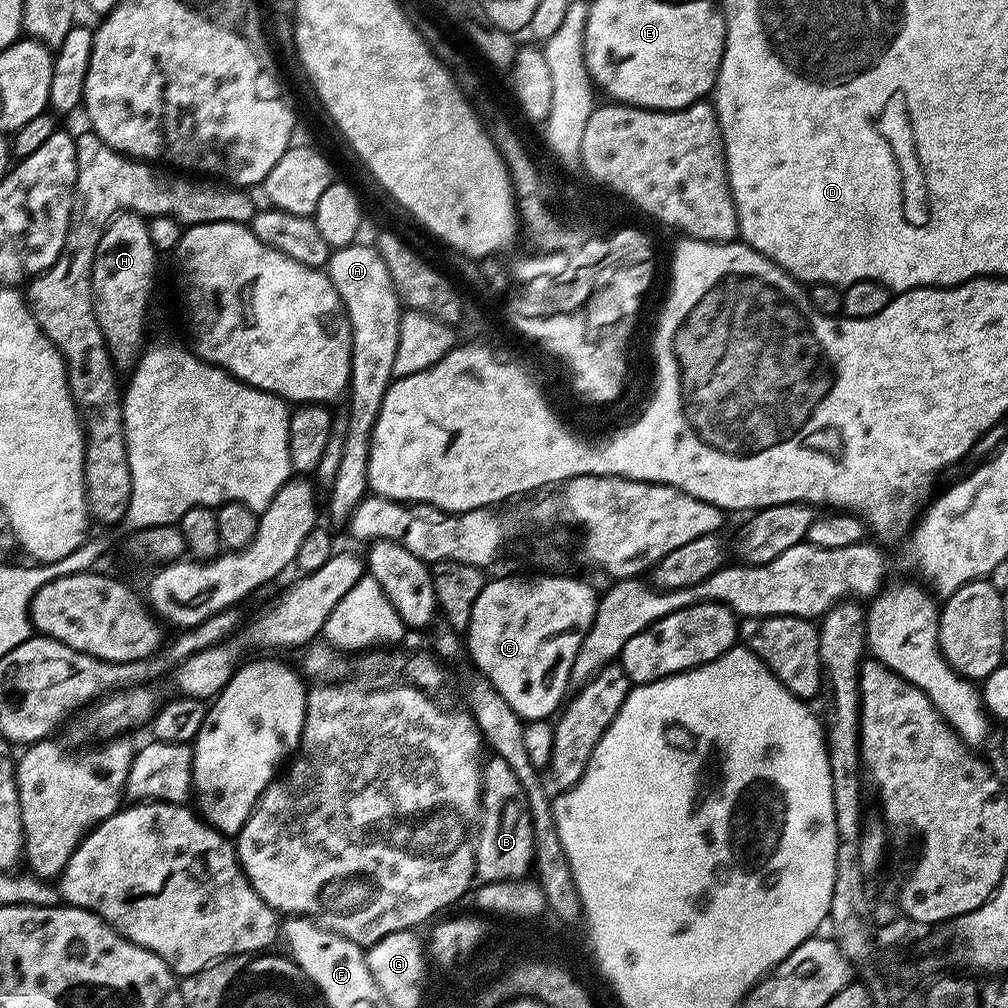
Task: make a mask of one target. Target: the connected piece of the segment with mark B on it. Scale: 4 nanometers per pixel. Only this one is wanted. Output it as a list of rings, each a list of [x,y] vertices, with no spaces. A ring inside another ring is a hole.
[[[489,755],[483,761],[482,771],[480,831],[476,833],[476,876],[486,884],[527,877],[534,868],[534,834],[526,794],[522,794],[522,786],[518,786],[514,770],[510,770],[502,758]]]

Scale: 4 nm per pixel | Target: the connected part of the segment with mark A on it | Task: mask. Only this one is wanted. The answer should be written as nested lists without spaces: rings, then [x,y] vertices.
[[[357,242],[335,249],[329,255],[326,271],[334,290],[338,290],[338,298],[344,303],[352,343],[346,393],[346,407],[349,410],[346,443],[342,445],[342,462],[334,478],[334,486],[327,493],[329,518],[344,526],[370,492],[368,459],[372,431],[374,422],[378,420],[378,410],[382,408],[382,398],[386,398],[386,390],[394,379],[392,367],[398,350],[402,305],[400,296],[394,290],[390,270],[386,270],[386,262],[382,262],[380,251],[371,243]]]

